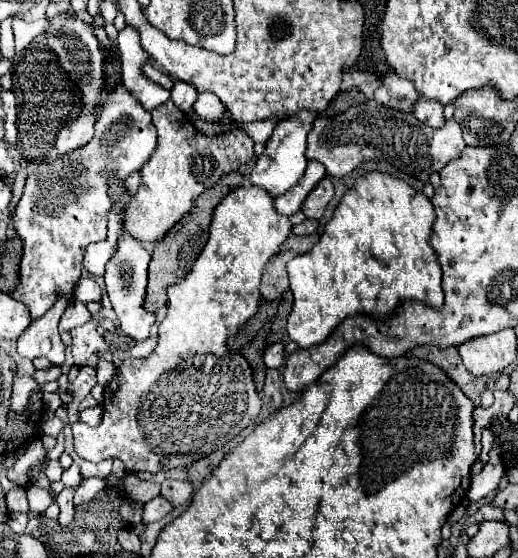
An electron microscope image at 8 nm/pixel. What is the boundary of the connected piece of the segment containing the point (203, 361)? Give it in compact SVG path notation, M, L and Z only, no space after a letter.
M240 186L228 194L214 210L208 242L188 270L188 274L168 290L168 314L160 324L158 346L146 360L124 360L118 368L116 380L104 390L104 414L96 428L83 422L72 425L76 454L90 462L102 462L118 458L126 470L170 470L178 466L194 464L196 460L220 450L228 440L246 430L258 416L262 402L254 388L250 364L242 356L230 356L226 340L232 338L238 328L256 314L260 300L260 276L264 264L282 248L292 234L288 216L276 214L272 206L274 198L258 186Z

